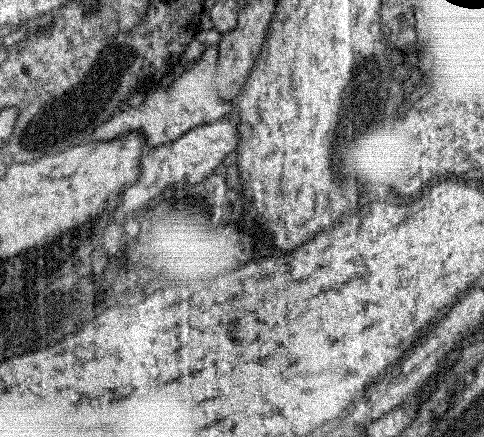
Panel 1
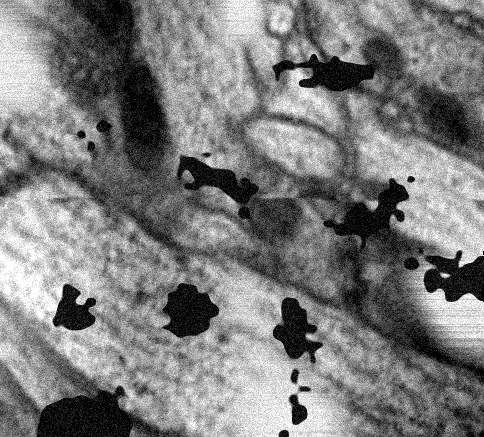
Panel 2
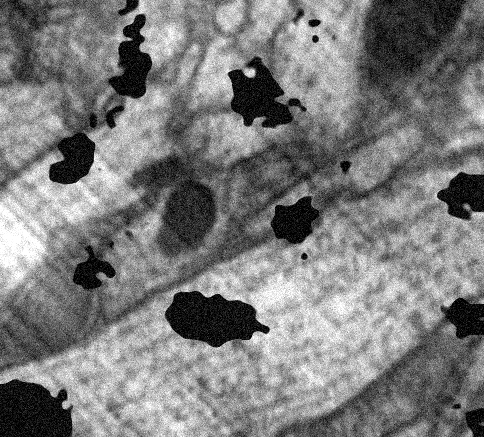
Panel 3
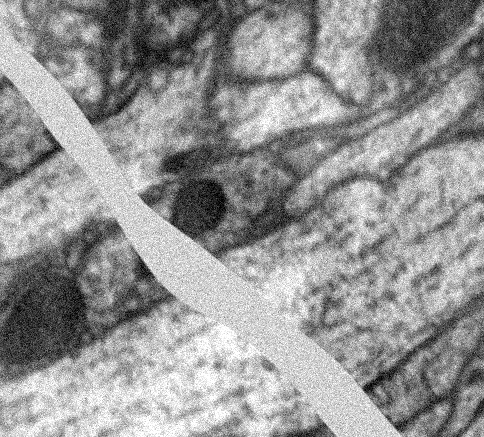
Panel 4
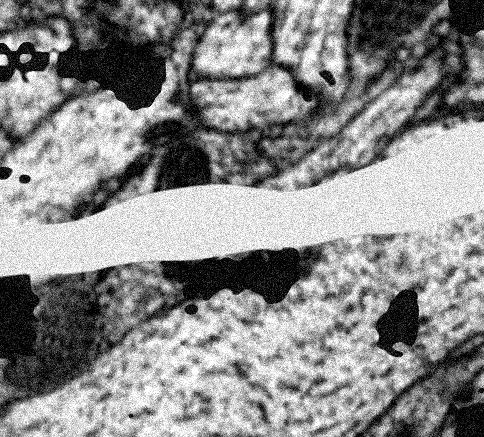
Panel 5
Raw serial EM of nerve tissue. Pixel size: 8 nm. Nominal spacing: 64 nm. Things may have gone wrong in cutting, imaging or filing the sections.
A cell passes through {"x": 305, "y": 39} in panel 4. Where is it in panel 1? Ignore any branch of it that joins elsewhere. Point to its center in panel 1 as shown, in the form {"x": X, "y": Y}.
{"x": 191, "y": 102}

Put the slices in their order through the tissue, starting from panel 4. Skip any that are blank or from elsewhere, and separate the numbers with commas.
4, 5, 3, 2, 1

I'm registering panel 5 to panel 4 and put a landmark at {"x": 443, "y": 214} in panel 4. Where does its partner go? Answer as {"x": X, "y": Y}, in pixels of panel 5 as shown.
{"x": 440, "y": 267}

